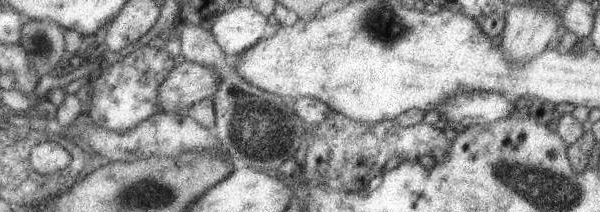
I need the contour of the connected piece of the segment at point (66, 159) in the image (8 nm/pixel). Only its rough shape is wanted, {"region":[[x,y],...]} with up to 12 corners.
{"region":[[42,141],[32,166],[54,176],[69,169],[73,154],[61,144]]}

